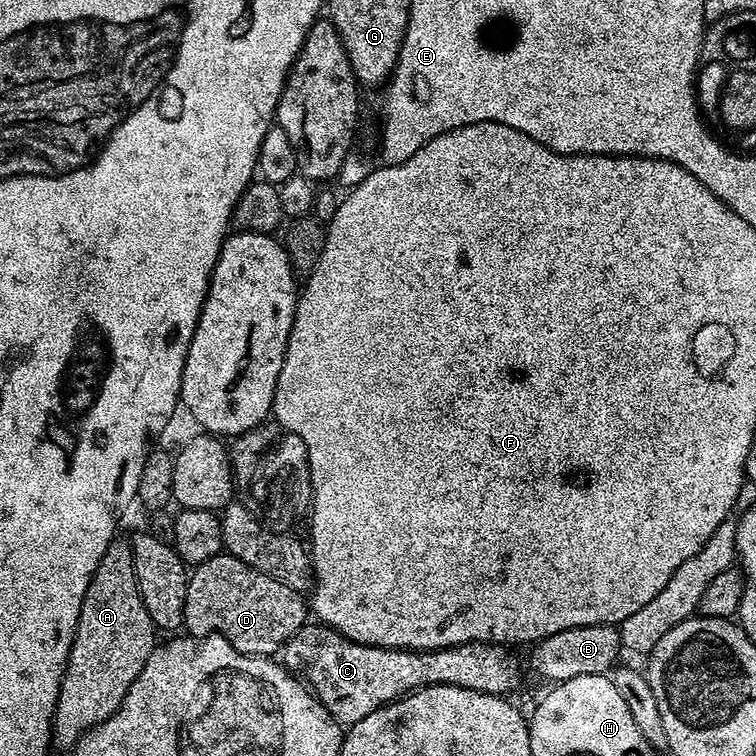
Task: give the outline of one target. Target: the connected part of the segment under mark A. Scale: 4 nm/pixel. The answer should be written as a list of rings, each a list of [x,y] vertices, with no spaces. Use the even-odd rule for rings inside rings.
[[[113,539],[110,546],[106,546],[106,554],[102,554],[102,562],[98,562],[98,566],[94,570],[94,574],[90,578],[90,586],[86,590],[86,598],[82,598],[82,610],[78,618],[78,626],[76,627],[76,637],[72,640],[70,646],[70,654],[68,655],[68,665],[64,667],[64,677],[60,683],[58,690],[58,702],[56,703],[56,716],[52,719],[52,738],[55,747],[58,749],[71,749],[76,741],[80,739],[84,733],[88,732],[94,726],[101,724],[106,718],[110,718],[110,714],[114,714],[118,710],[118,706],[122,706],[122,698],[126,698],[126,690],[130,690],[130,686],[134,682],[134,678],[138,678],[138,674],[142,674],[142,666],[146,666],[146,658],[150,658],[150,654],[158,647],[158,629],[152,623],[150,614],[146,610],[146,606],[142,602],[142,594],[140,587],[136,581],[136,567],[134,566],[134,558],[132,557],[132,546],[127,539]]]

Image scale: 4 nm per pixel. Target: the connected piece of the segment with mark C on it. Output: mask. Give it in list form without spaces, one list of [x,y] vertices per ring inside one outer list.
[[[306,622],[284,643],[278,659],[293,676],[307,685],[334,719],[341,725],[351,726],[362,722],[366,714],[374,714],[374,710],[383,704],[435,684],[507,697],[512,694],[508,692],[520,684],[520,664],[508,652],[511,651],[505,645],[486,642],[466,642],[429,652],[379,648],[354,642],[326,624]]]

